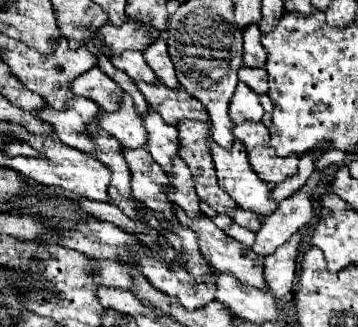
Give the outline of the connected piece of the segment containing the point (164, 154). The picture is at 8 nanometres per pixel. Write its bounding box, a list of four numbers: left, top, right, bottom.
[144,112,180,172]

